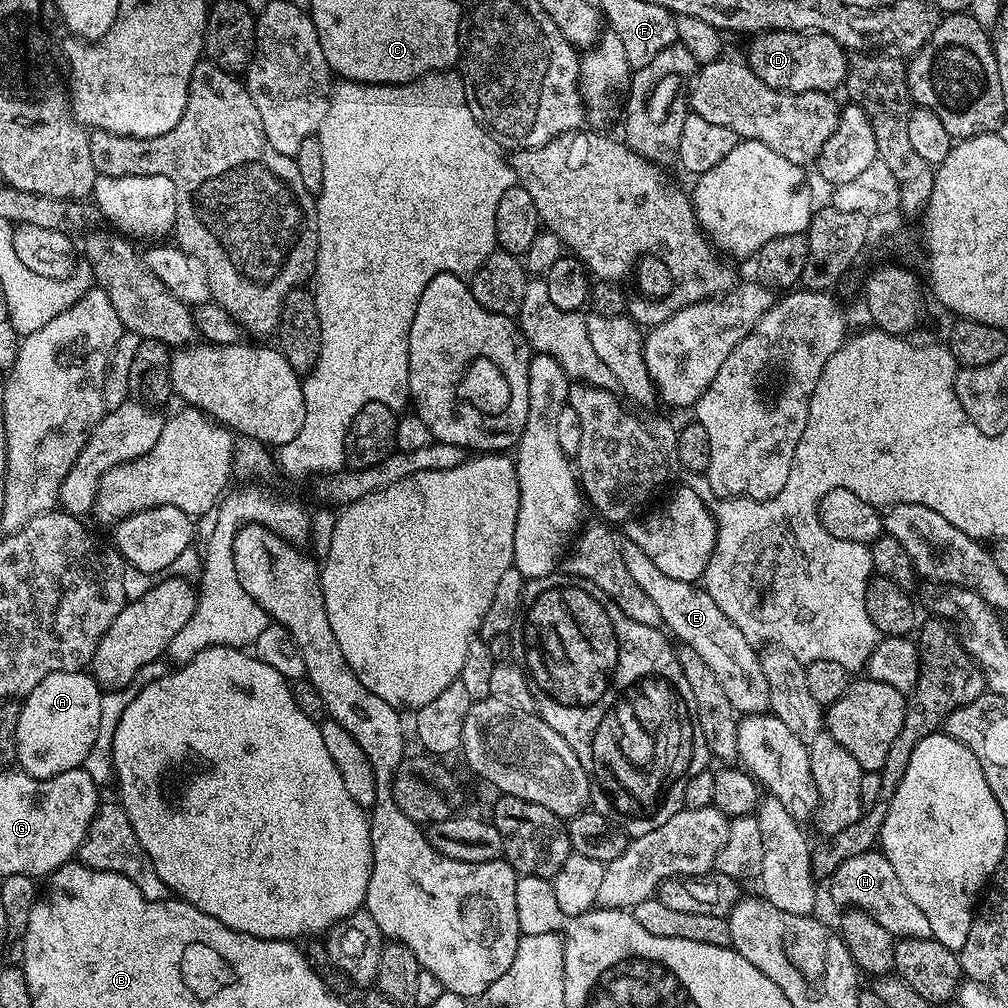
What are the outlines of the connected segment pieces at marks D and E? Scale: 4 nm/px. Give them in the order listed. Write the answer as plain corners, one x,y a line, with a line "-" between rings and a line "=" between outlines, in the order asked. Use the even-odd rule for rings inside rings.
769,30
759,33
753,40
756,41
749,46
748,57
746,57
748,67
758,78
762,78
762,82
766,82
766,86
777,88
780,92
826,92
832,94
837,91
836,87
839,89
843,85
844,79
848,76
849,53
841,44
834,42
834,38
830,38
826,34
=
621,543
620,553
622,562
626,562
626,570
630,570
630,578
634,578
634,582
648,595
650,602
658,606
660,624
677,641
680,639
681,645
698,650
698,655
706,662
706,666
710,666
710,670
718,677
718,683
721,684
722,691
726,693
726,698
730,698
730,706
734,711
737,714
767,713
770,708
768,705
770,686
766,686
766,674
762,674
760,652
754,647
753,641
748,640
746,634
742,634
742,630
738,630
738,626
734,626
734,622
726,618
726,614
722,614
722,606
718,606
718,602
714,602
714,598
710,598
710,594
704,591
703,587
693,582
678,582
678,578
670,578
662,574
662,570
658,570
658,566
654,566
654,562
650,562
650,558
646,558
646,554
642,554
642,550
636,544

